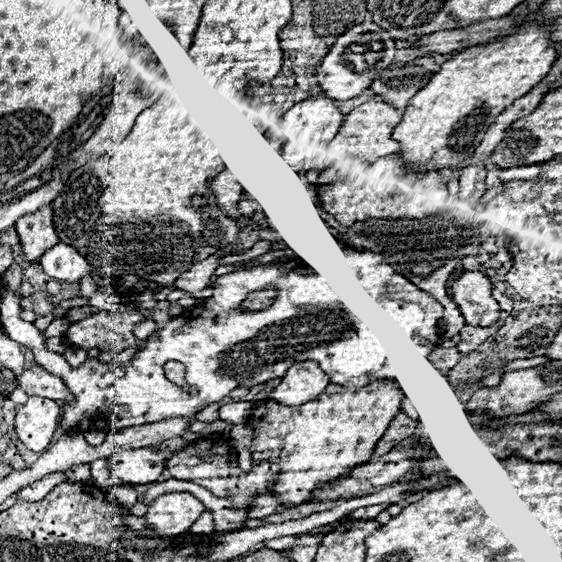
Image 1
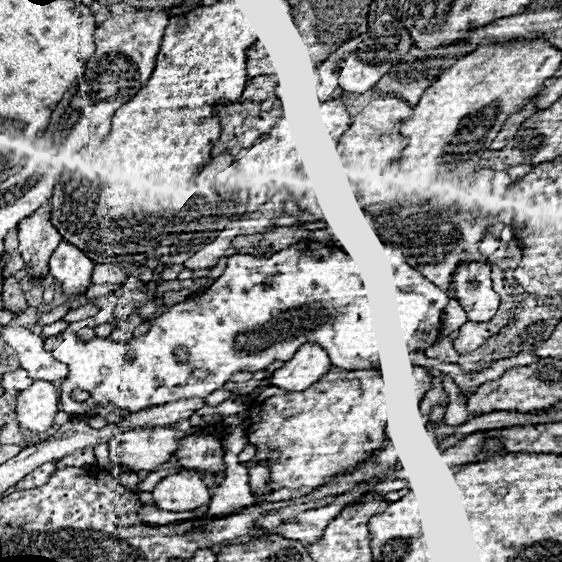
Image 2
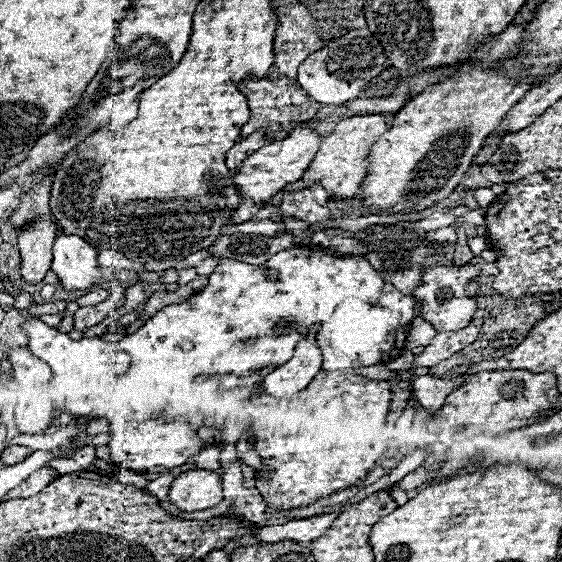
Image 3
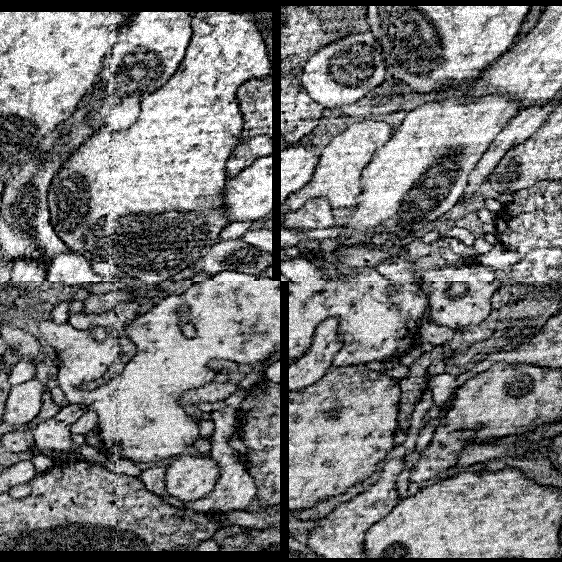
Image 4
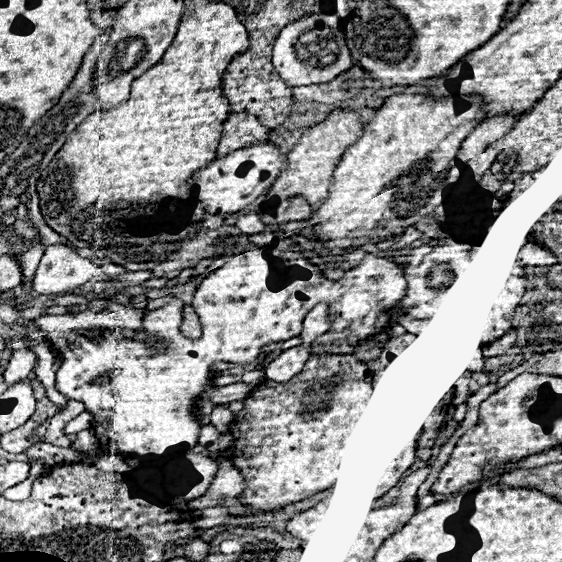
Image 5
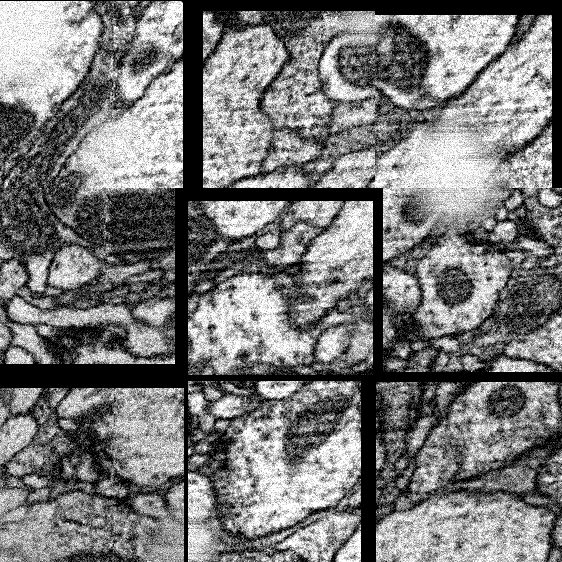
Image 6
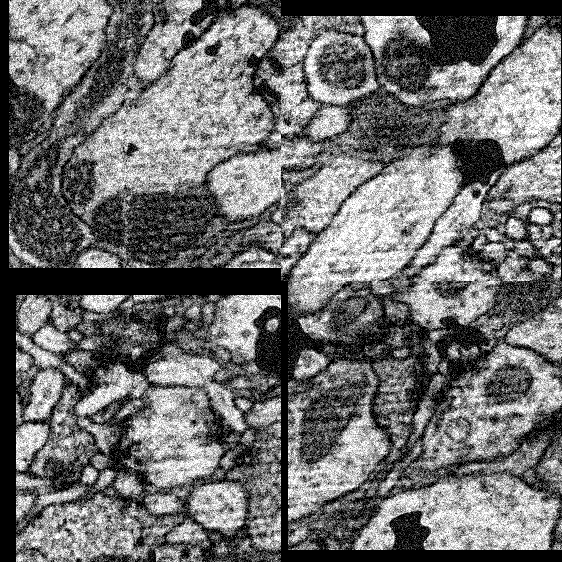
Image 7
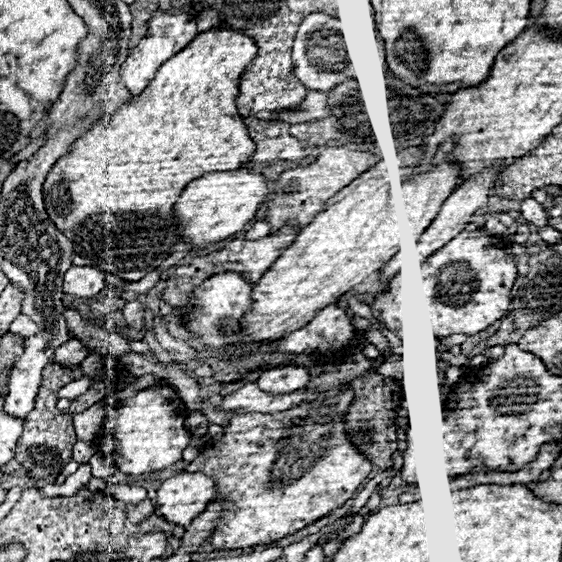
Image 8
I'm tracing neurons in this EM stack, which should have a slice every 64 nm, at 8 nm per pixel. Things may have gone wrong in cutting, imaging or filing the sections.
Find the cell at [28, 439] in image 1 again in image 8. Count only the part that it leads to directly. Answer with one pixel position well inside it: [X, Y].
[0, 439]

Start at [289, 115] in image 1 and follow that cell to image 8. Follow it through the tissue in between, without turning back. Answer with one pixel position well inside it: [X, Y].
[218, 206]

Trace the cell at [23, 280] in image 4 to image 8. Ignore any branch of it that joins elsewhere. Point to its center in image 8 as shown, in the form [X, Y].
[8, 307]

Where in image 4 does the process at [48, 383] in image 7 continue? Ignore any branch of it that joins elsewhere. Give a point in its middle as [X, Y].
[23, 372]

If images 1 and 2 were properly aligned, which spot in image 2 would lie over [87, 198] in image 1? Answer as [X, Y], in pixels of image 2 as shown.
[89, 192]

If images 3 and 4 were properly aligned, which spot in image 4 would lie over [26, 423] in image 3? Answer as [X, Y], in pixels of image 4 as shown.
[19, 413]

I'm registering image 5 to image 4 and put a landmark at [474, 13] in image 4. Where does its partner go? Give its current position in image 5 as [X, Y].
[451, 2]

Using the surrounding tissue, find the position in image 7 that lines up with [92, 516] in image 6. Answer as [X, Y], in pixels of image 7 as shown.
[111, 516]

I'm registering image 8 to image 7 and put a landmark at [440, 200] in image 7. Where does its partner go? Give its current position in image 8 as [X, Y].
[448, 184]

